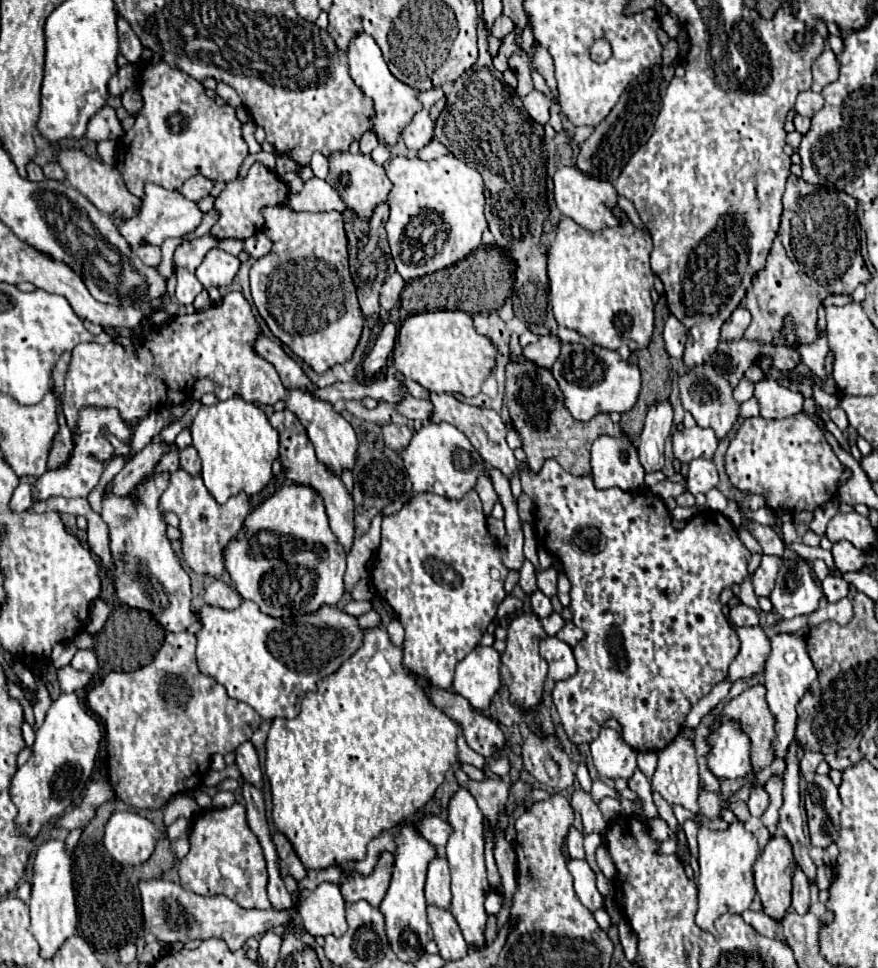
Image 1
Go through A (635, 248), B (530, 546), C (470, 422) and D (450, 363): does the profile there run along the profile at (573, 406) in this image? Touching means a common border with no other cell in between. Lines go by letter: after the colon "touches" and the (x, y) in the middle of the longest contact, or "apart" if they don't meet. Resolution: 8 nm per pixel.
A: touches (598, 344)
B: apart
C: apart
D: apart

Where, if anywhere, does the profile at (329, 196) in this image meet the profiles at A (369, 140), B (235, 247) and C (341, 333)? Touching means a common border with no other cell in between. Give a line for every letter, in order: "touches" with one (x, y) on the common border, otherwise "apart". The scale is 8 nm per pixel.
A: apart
B: apart
C: touches (313, 211)

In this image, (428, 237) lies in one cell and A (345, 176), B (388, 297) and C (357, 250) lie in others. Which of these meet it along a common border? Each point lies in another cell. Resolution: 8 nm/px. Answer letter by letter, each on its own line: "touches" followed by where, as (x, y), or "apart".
A: touches (390, 181)
B: touches (401, 276)
C: touches (385, 229)

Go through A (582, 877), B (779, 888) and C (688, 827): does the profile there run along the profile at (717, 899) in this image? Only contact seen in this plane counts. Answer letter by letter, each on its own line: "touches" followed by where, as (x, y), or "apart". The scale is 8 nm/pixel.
A: apart
B: touches (753, 875)
C: touches (697, 840)

